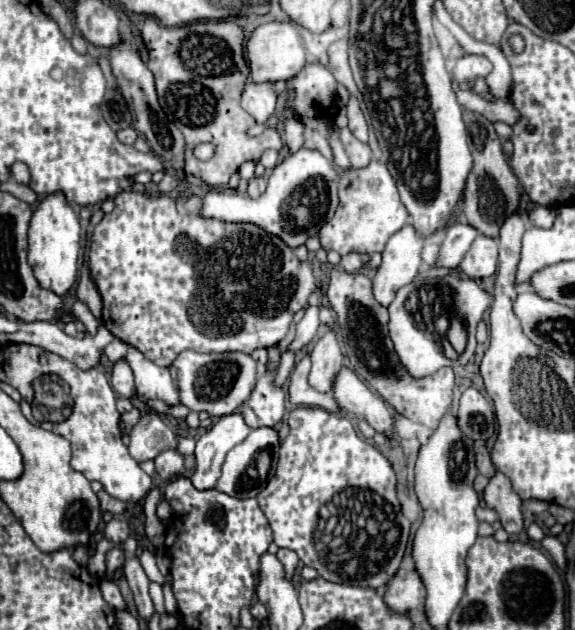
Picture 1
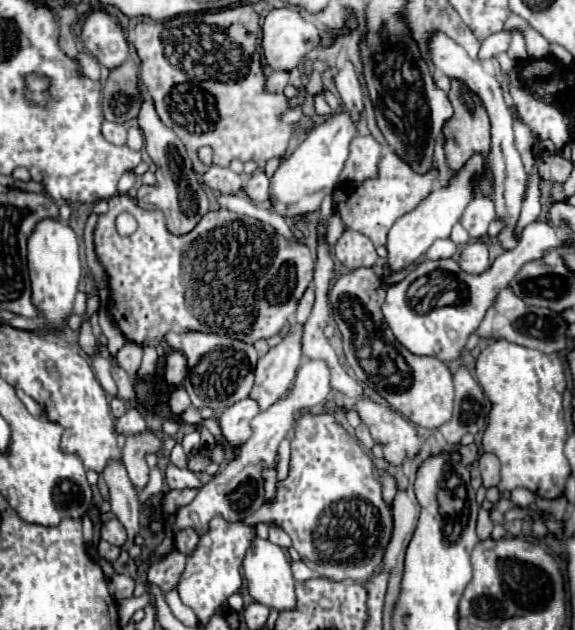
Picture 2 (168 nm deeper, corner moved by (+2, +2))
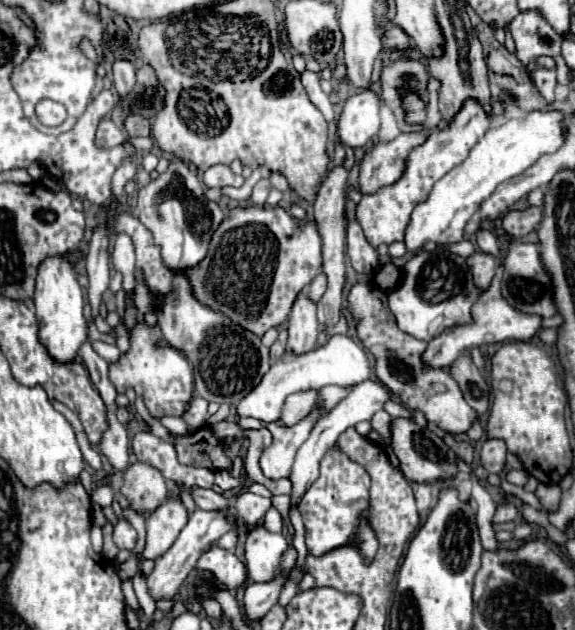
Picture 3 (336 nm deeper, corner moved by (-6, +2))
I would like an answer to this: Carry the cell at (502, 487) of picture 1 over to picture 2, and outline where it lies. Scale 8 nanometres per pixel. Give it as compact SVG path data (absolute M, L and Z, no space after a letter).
M482 454L478 460L478 468L484 480L484 488L492 488L500 484L500 462L494 454Z

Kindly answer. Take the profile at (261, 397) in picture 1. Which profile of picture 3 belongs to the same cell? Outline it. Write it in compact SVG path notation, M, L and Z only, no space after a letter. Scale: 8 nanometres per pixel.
M300 292L294 300L294 306L288 316L288 348L296 354L312 350L318 340L318 320L316 320L316 304Z

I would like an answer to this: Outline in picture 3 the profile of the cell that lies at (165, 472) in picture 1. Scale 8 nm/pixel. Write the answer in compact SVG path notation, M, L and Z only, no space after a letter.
M194 488L194 490L192 490L192 498L194 498L194 502L196 502L196 506L198 506L200 510L224 512L224 510L230 508L230 502L228 502L222 494L218 494L218 492L214 492L214 490Z

